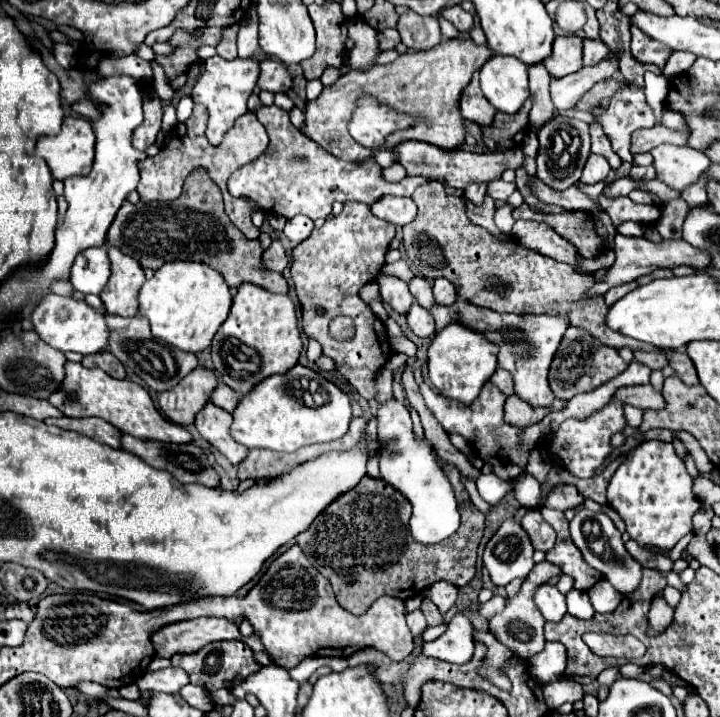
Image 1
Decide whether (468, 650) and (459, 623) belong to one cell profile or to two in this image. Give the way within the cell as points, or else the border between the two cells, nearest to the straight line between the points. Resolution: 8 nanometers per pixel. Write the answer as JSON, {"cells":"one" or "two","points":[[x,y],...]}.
{"cells":"one","points":[[463,636]]}

